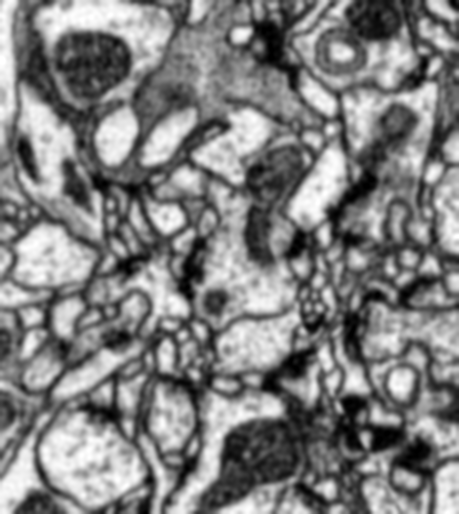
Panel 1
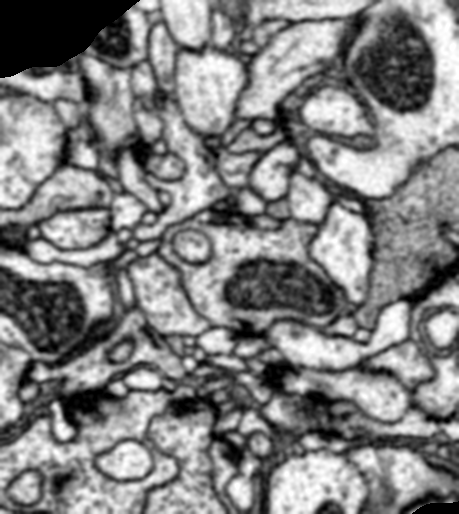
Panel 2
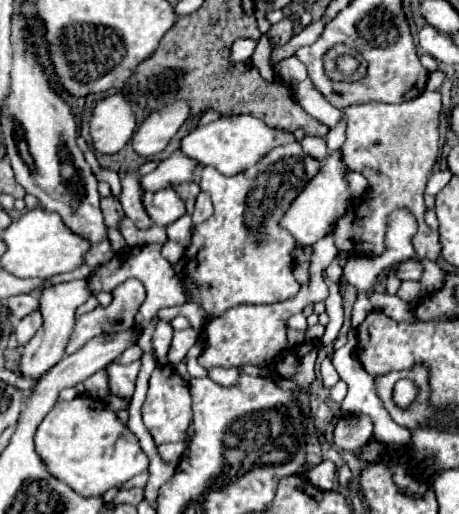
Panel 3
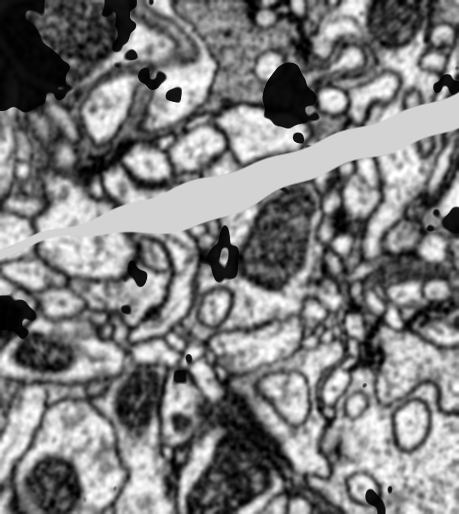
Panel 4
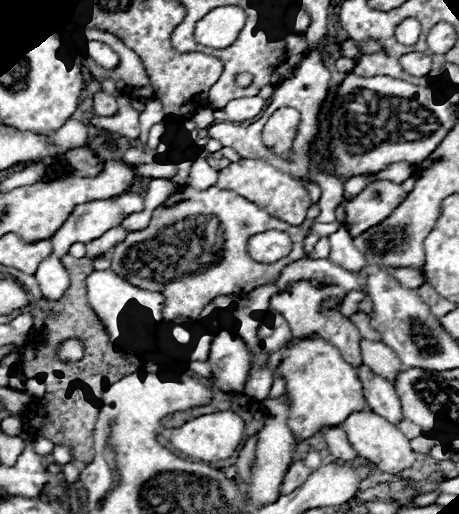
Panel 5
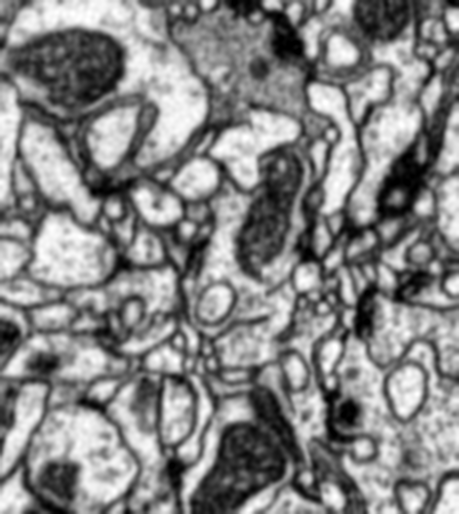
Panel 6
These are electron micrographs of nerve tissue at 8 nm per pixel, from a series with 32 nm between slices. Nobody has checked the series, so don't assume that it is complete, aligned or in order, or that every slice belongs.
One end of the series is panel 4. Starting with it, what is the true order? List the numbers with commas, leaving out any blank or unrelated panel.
4, 5, 6, 2, 1, 3

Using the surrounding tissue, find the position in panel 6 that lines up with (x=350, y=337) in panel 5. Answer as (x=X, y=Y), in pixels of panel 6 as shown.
(x=93, y=307)

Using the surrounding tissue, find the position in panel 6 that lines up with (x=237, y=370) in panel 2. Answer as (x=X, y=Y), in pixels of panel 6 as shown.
(x=339, y=262)

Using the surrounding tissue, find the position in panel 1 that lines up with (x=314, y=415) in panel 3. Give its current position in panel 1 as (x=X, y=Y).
(x=318, y=427)

